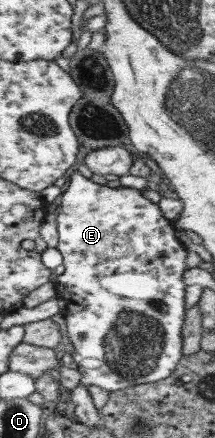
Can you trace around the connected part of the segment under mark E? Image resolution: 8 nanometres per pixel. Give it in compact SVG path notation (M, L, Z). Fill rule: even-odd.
M72 169L69 174L70 184L62 194L62 203L57 214L59 224L59 245L57 249L63 256L63 263L55 280L56 296L64 303L64 315L66 318L68 339L74 346L72 357L82 371L82 385L96 385L106 390L109 394L118 390L126 390L136 385L162 381L176 372L179 362L183 361L184 355L184 326L186 325L187 312L186 304L186 282L184 274L188 270L188 250L176 236L176 225L162 214L158 203L151 202L142 194L143 190L115 187L96 184L90 178L80 174L77 169Z

